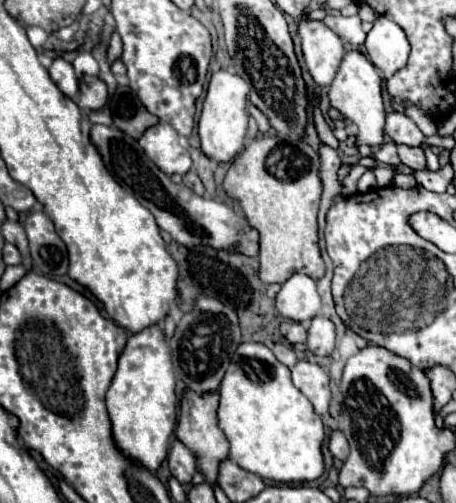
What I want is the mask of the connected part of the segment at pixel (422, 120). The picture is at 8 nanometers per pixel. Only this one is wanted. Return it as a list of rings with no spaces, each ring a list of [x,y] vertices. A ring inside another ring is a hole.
[[[408,106],[408,110],[404,110],[404,114],[416,122],[416,126],[422,130],[424,136],[434,136],[436,134],[434,122],[428,118],[428,114],[420,114],[420,110],[416,110],[416,106]]]

